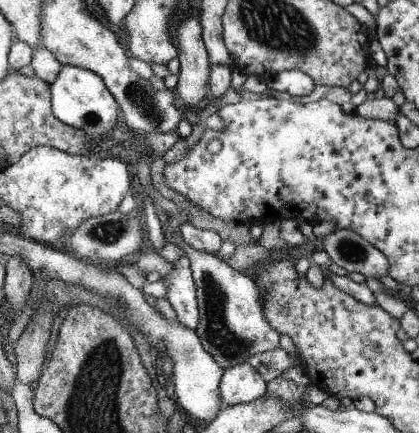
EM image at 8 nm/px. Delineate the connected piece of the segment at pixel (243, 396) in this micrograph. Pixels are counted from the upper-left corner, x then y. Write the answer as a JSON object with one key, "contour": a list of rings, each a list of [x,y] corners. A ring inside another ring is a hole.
{"contour":[[[240,364],[222,374],[219,385],[221,405],[243,404],[267,393],[267,382],[250,366]]]}

